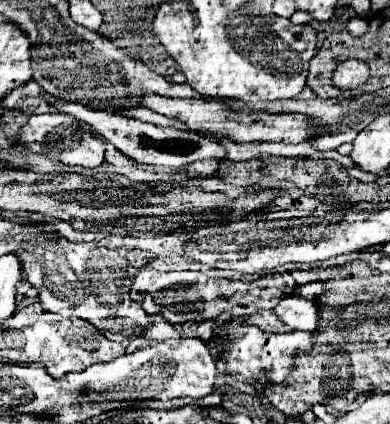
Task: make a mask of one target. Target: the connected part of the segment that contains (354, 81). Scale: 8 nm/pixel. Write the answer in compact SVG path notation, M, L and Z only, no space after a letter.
M359 59L343 61L333 73L333 85L341 91L353 91L361 87L369 79L369 67L363 65Z

